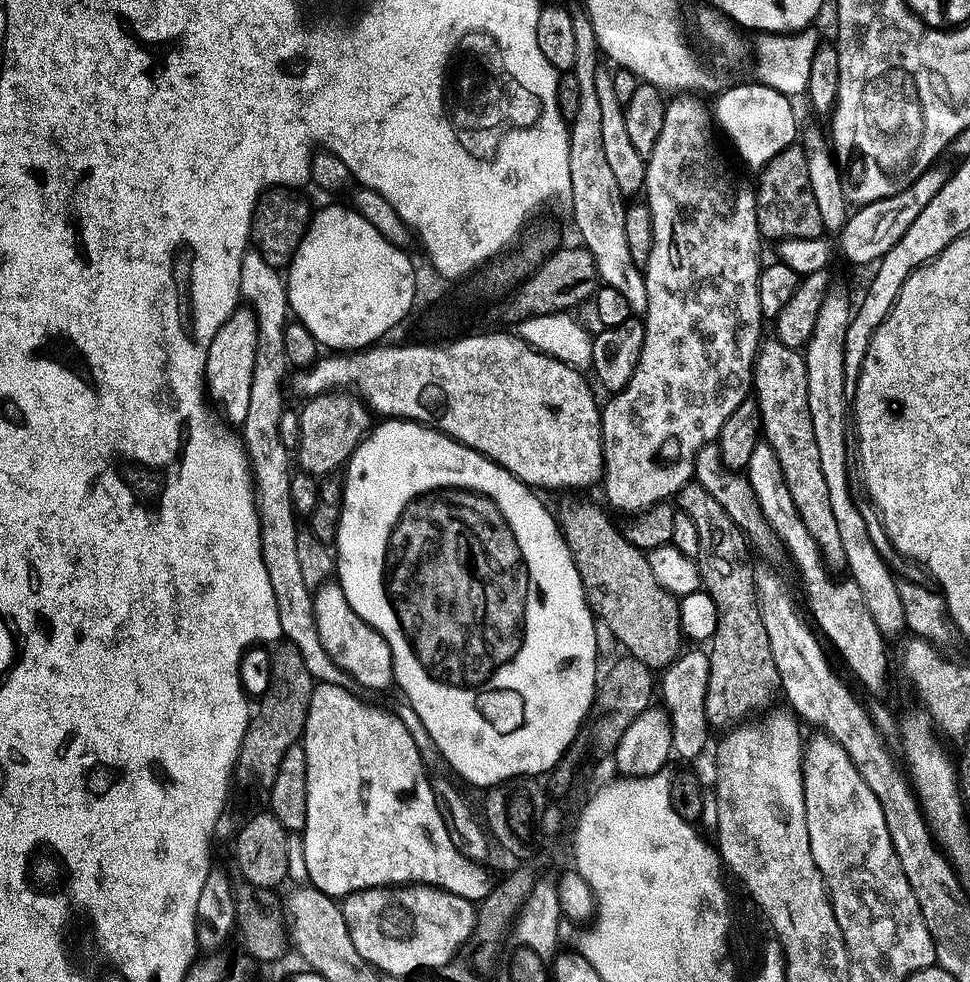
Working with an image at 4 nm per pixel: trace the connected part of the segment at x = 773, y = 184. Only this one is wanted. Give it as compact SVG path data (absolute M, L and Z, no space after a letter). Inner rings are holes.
M793 146L778 154L759 173L760 188L755 189L758 226L765 241L779 242L786 239L818 239L825 235L822 210L818 210L818 198L814 198L814 186L810 186L810 162L803 147Z

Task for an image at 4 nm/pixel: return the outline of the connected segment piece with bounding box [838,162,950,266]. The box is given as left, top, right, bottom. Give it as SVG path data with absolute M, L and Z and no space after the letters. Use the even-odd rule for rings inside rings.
M938 162L921 173L915 183L902 194L884 199L882 202L863 205L849 217L848 224L839 233L838 240L845 258L850 263L856 266L877 265L906 236L906 231L910 230L910 226L918 220L922 211L934 202L934 198L942 192L942 187L949 181L950 174L943 164Z

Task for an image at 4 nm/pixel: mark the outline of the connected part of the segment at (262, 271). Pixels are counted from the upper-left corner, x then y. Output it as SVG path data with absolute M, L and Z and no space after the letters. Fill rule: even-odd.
M250 250L243 258L242 272L240 274L241 297L246 298L245 303L252 308L259 322L258 350L255 356L254 383L250 396L249 413L247 420L242 426L242 439L248 452L248 459L252 463L253 479L257 491L257 508L259 510L260 525L263 530L263 558L266 562L267 573L270 574L271 585L274 586L275 597L278 598L279 621L282 622L283 637L298 648L302 654L306 668L317 683L328 685L342 685L347 687L350 678L341 670L328 656L320 642L317 623L314 614L313 593L307 588L302 577L302 569L298 559L297 536L300 531L296 526L294 514L294 502L290 494L292 482L290 480L290 456L287 448L280 438L280 424L284 412L284 400L282 398L282 384L289 371L290 365L285 350L285 329L290 320L290 309L288 302L288 288L283 275L279 269L268 266L261 254Z

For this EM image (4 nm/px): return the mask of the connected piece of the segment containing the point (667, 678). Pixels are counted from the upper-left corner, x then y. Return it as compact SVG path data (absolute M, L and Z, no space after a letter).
M694 648L696 650L685 651L679 659L671 665L671 667L665 669L663 673L663 680L660 680L660 696L662 694L664 698L663 705L669 713L669 718L672 722L673 730L673 753L679 758L682 757L686 760L698 759L706 750L710 734L712 734L710 725L708 722L708 710L705 707L708 701L709 692L709 680L710 680L710 662L708 652L700 648Z

